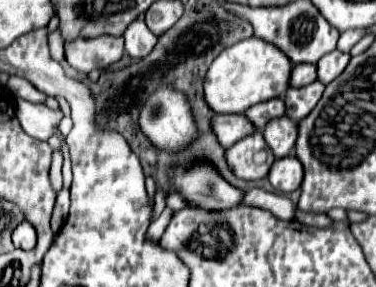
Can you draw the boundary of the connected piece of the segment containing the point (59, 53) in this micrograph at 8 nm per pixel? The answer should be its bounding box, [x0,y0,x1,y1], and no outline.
[48,31,66,63]

